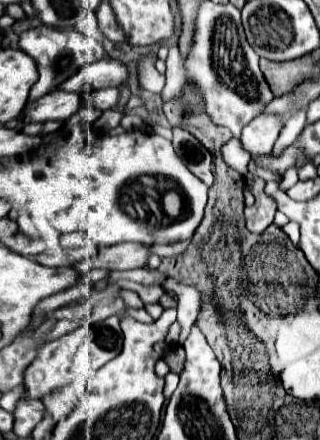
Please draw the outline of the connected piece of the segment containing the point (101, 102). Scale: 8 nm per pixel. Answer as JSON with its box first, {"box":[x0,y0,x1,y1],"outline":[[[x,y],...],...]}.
{"box":[84,88,120,110],"outline":[[[106,88],[106,90],[88,92],[88,94],[84,94],[84,102],[86,102],[86,106],[98,108],[98,110],[110,110],[110,108],[116,108],[116,104],[120,102],[120,90]]]}

